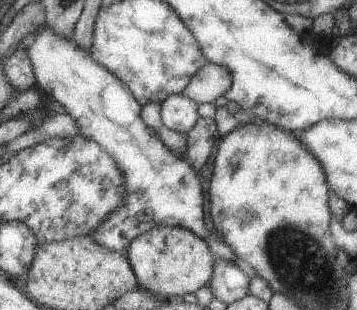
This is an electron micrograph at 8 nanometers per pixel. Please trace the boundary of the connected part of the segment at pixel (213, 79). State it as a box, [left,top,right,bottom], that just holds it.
[183,62,232,103]

